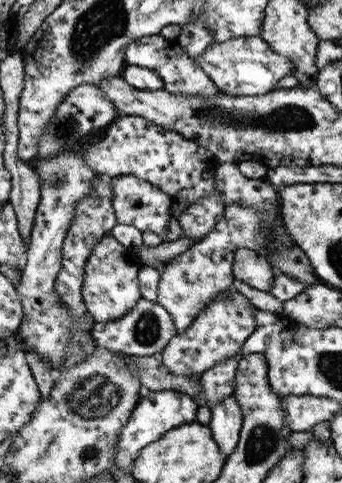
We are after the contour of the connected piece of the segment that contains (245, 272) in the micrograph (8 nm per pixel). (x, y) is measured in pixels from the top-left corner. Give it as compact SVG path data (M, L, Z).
M242 248L235 251L232 275L250 288L269 293L276 275L262 251Z

